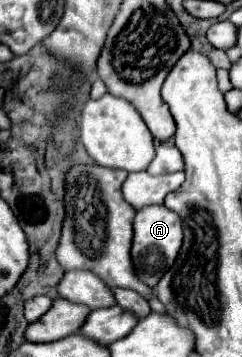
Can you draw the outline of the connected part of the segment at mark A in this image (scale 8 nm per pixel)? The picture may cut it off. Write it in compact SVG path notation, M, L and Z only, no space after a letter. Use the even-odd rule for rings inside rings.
M152 205L152 207L144 207L136 211L130 255L134 263L134 273L138 275L140 281L154 287L160 281L160 277L172 267L180 251L180 245L182 245L182 223L174 211L170 211L164 205Z

